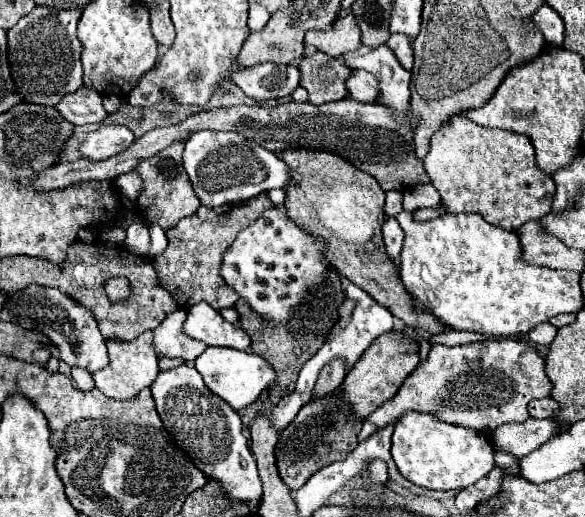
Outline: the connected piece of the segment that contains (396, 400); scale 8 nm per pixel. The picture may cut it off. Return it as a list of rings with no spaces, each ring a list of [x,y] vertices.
[[[486,339],[458,347],[434,345],[428,361],[416,367],[416,371],[402,383],[400,391],[364,419],[358,439],[362,441],[364,437],[370,437],[384,425],[398,421],[406,411],[416,409],[434,413],[440,421],[482,431],[490,439],[490,433],[496,427],[526,421],[530,417],[526,407],[532,399],[550,395],[552,383],[544,373],[544,363],[544,355],[522,339]]]

